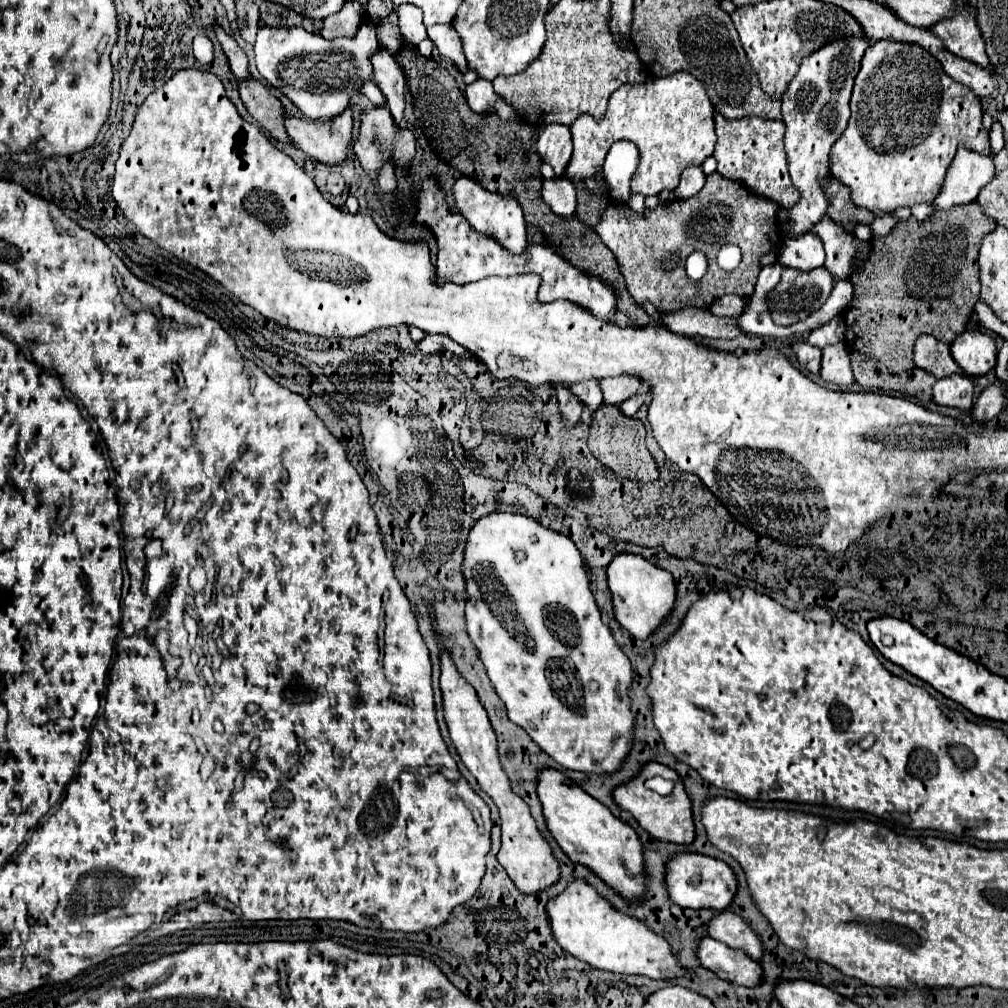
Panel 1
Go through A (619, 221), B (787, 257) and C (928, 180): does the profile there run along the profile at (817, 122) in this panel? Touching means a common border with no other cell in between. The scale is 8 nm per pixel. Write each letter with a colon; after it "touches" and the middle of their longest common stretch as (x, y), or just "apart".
A: touches (782, 230)
B: touches (797, 235)
C: touches (850, 112)

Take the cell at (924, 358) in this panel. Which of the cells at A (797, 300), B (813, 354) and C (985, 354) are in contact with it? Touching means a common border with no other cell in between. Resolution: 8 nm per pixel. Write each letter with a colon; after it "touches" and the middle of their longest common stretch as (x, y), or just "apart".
A: apart
B: apart
C: touches (954, 359)

